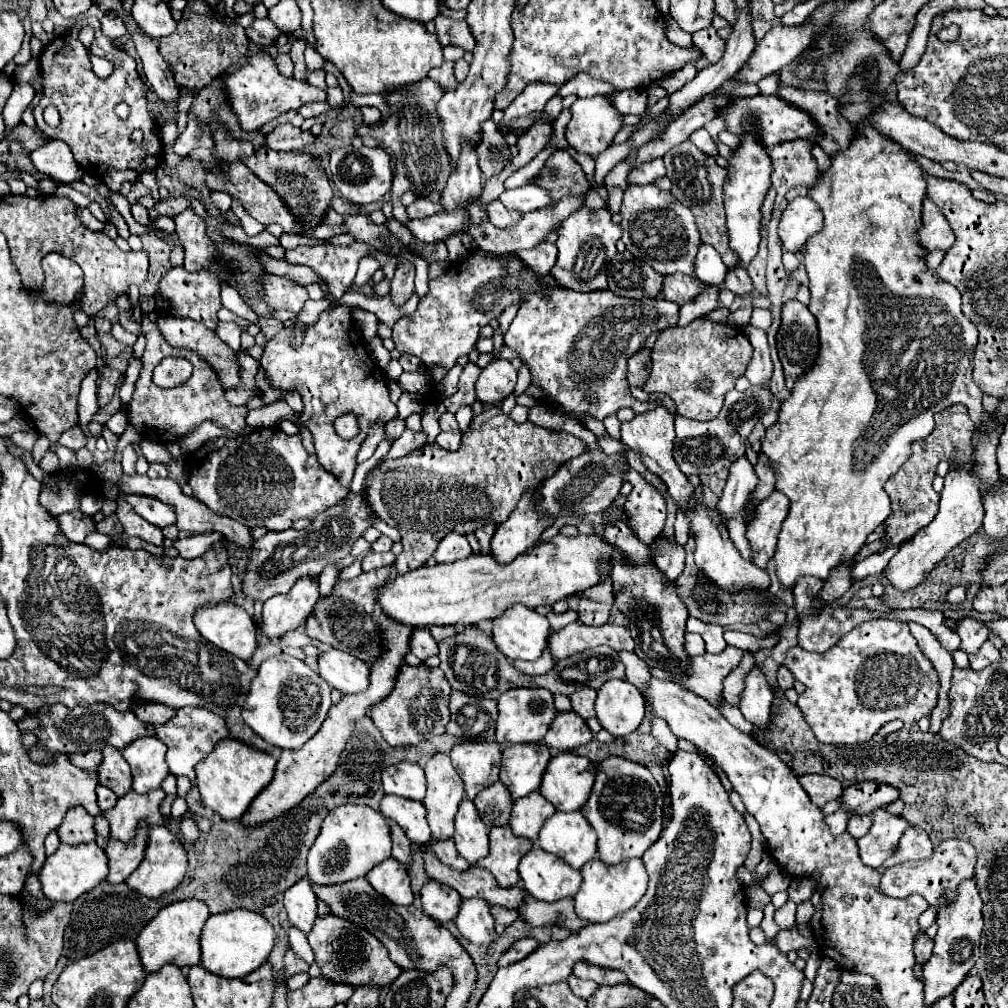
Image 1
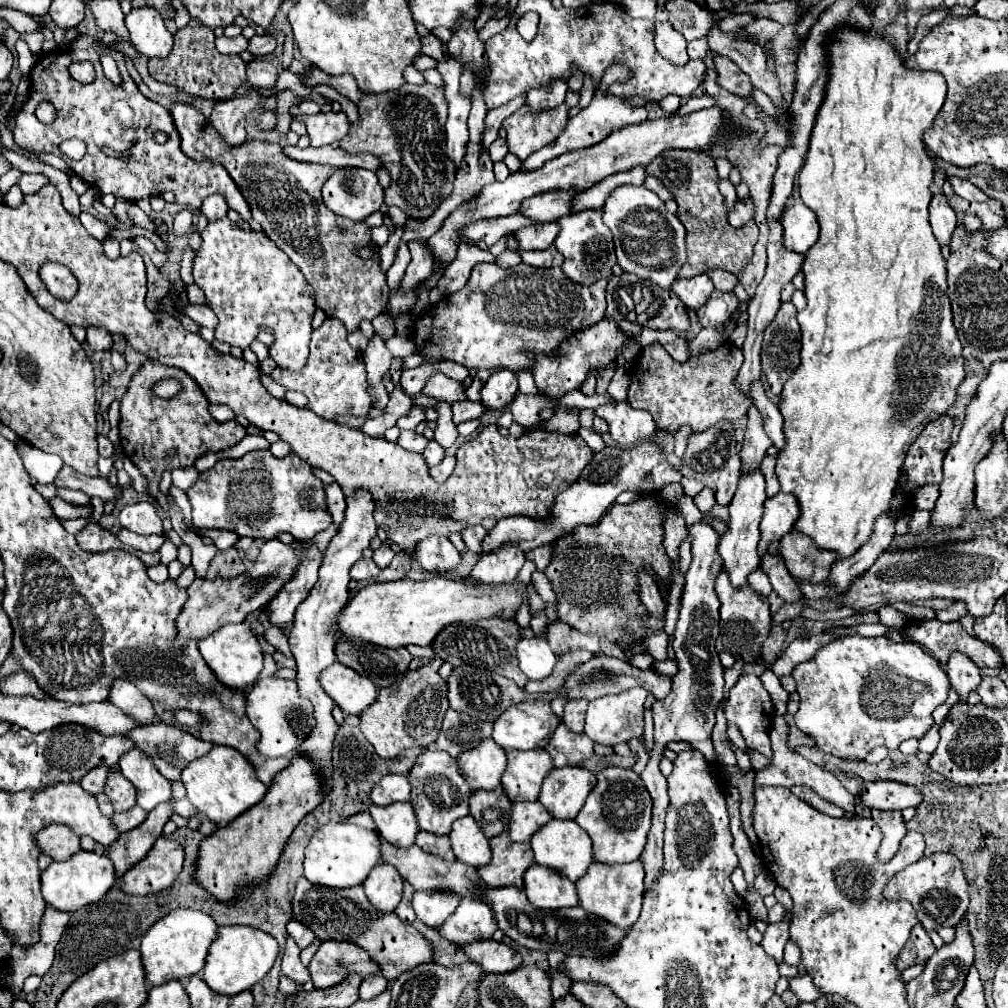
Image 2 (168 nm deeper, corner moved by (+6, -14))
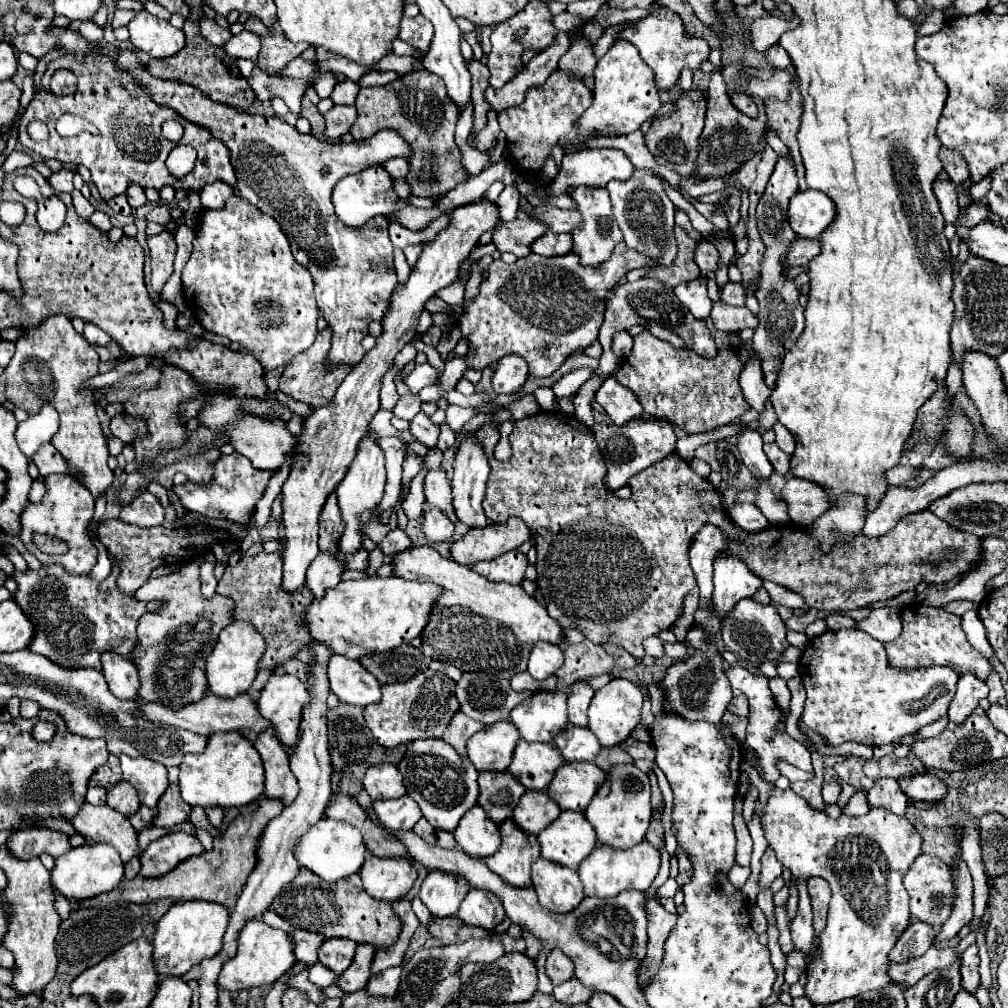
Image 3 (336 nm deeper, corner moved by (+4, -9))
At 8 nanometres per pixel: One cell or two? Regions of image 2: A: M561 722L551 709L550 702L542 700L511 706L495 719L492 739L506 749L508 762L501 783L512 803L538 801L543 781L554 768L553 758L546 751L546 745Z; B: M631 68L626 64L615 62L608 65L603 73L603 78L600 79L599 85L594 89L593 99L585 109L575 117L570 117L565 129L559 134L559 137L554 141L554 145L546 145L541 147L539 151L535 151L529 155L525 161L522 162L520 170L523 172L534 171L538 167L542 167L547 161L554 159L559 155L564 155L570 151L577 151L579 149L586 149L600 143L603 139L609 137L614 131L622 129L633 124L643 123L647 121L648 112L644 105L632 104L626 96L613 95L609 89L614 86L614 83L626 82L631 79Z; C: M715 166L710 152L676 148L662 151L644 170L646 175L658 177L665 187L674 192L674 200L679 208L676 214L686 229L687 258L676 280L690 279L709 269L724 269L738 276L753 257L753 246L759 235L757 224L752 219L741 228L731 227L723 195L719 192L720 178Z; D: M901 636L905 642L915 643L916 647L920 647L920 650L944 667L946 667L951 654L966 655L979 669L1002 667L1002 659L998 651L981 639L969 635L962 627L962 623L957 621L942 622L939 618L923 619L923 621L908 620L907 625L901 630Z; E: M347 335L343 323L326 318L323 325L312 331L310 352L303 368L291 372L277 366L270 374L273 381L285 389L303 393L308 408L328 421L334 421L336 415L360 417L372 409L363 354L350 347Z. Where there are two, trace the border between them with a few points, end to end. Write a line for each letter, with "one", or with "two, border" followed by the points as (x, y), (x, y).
A: two, border (545, 748), (537, 747), (506, 751)
B: one
C: one
D: one
E: one

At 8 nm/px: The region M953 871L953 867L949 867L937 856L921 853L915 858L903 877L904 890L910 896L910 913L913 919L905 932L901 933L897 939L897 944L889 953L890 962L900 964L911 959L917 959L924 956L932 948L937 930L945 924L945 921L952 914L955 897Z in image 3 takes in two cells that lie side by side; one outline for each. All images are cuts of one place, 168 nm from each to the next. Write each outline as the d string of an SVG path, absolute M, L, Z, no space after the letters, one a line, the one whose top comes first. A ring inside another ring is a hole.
M921 853L903 877L903 887L910 896L910 913L914 919L934 926L938 930L952 914L954 903L954 868L945 864L941 858Z
M913 918L889 953L890 962L900 964L924 956L932 948L936 933L934 926Z

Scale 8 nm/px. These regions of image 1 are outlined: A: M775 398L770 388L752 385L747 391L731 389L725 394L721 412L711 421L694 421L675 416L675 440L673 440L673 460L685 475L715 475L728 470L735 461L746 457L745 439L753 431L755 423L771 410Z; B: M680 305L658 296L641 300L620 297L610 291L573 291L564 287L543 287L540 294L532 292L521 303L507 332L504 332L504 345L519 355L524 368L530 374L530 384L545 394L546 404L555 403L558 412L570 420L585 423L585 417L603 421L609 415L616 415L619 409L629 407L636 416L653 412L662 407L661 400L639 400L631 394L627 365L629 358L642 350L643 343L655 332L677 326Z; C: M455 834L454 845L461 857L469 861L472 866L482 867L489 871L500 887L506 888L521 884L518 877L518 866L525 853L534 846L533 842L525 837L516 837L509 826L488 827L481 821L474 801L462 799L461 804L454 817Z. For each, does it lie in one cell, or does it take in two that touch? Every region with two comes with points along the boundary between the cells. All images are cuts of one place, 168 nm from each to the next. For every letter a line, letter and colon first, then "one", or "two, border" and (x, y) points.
A: one
B: one
C: two, border (489, 829), (487, 832), (489, 841), (488, 852), (475, 865)

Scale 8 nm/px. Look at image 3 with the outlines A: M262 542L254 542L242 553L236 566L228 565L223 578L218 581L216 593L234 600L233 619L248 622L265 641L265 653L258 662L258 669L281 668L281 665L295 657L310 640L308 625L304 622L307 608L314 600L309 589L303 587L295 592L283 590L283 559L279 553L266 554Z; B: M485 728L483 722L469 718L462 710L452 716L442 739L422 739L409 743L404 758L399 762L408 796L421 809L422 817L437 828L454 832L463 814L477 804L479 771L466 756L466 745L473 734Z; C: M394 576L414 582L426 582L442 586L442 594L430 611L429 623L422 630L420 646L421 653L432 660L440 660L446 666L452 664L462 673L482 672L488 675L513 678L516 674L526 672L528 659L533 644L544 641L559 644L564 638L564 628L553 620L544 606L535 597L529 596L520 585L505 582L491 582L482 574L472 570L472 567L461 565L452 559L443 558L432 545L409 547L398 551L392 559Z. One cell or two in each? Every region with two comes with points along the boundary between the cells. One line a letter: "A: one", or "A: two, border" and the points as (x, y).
A: one
B: two, border (441, 739), (448, 742), (460, 754), (465, 755)
C: one

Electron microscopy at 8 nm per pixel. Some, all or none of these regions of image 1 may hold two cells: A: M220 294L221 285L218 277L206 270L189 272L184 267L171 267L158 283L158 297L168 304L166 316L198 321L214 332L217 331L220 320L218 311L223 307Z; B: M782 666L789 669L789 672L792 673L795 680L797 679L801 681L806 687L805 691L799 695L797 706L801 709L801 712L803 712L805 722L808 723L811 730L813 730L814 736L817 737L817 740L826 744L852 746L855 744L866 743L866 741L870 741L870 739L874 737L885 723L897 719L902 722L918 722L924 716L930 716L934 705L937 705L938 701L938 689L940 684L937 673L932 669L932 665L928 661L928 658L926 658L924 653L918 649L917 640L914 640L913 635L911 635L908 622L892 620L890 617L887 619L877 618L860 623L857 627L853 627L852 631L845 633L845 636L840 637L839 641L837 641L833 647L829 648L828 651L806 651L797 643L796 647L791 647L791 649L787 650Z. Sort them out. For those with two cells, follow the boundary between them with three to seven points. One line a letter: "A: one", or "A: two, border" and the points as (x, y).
A: one
B: one

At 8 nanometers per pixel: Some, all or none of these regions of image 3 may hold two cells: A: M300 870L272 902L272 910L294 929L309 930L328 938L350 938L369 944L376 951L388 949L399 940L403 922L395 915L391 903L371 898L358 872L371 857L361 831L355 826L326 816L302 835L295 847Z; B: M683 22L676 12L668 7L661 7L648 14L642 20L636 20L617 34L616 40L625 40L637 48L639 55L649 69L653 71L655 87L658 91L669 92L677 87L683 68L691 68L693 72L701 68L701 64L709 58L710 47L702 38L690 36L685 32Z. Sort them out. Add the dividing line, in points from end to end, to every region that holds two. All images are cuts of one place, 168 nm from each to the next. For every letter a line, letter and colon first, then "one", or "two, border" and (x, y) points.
A: two, border (300, 867), (303, 866), (309, 869), (328, 882), (357, 873)
B: one

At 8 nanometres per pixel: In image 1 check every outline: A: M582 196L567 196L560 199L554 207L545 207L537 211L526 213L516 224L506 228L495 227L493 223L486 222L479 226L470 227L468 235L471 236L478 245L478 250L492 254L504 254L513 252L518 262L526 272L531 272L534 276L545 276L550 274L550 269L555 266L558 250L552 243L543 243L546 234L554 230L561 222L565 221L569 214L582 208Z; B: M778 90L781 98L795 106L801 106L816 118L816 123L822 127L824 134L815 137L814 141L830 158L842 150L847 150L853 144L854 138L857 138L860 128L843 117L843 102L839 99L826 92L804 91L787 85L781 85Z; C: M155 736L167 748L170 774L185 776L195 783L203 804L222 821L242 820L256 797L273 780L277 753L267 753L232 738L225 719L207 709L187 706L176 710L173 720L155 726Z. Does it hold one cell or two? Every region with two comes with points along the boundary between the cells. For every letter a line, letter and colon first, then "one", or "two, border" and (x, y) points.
A: two, border (541, 242), (528, 249), (519, 249), (515, 254)
B: one
C: two, border (231, 737), (223, 738), (195, 767), (195, 782)

